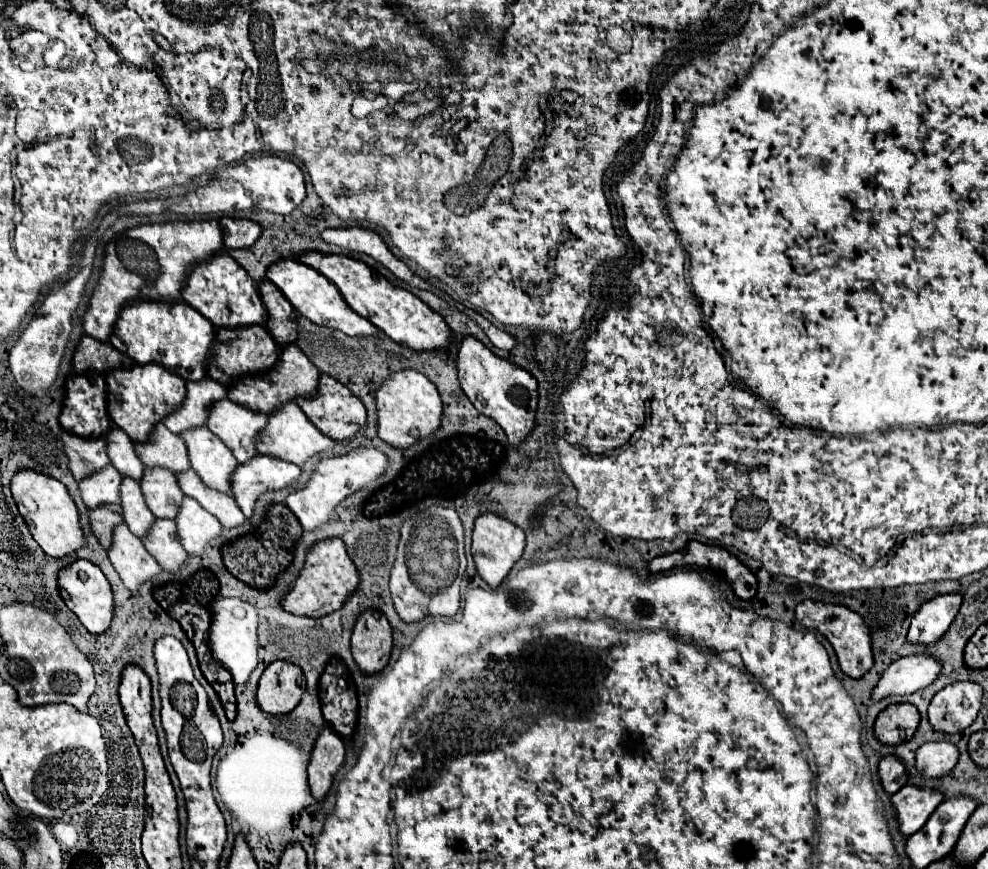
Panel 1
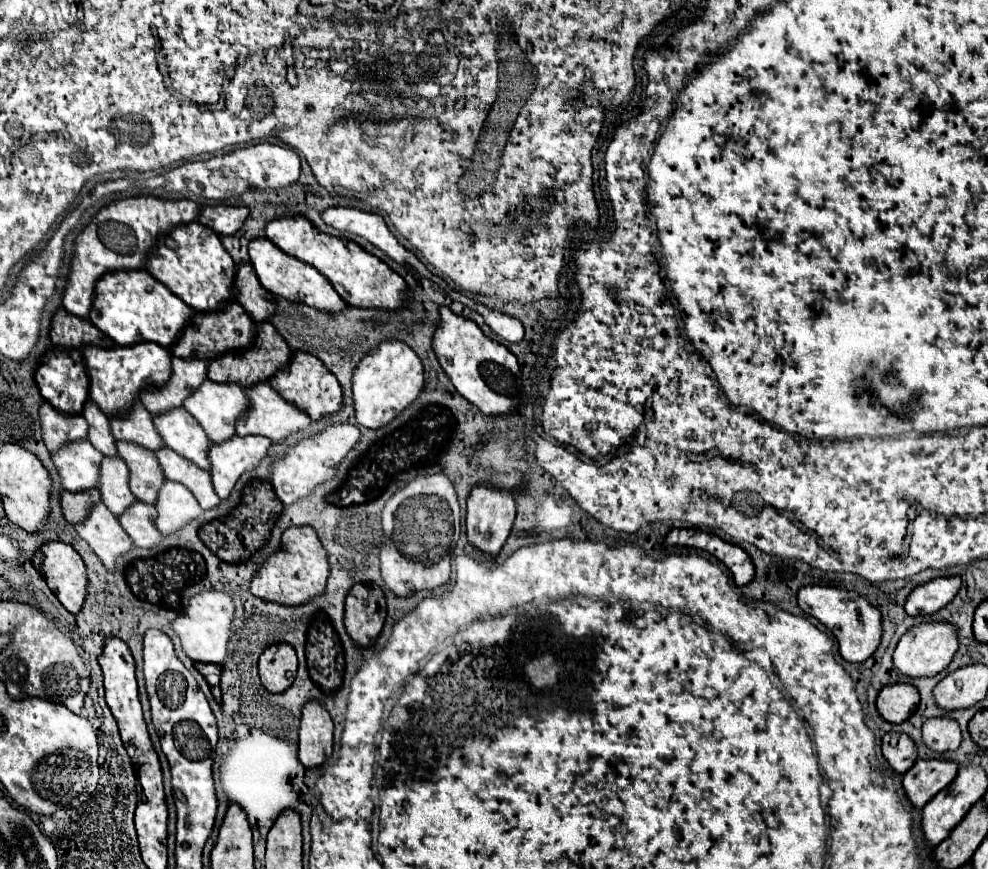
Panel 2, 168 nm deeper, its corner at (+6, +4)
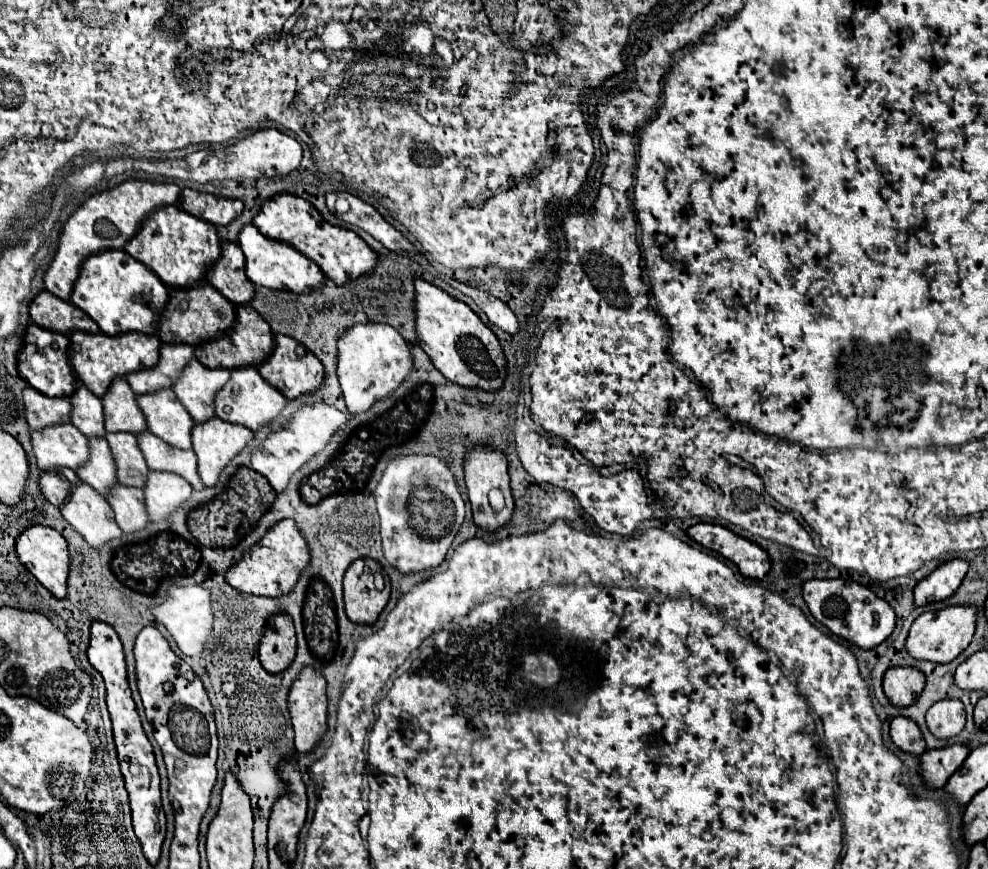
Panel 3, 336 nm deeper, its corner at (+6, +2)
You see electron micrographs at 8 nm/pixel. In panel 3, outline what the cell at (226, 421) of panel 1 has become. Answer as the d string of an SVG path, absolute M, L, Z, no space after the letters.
M194 358L184 366L182 376L172 384L172 390L194 422L204 422L214 416L214 396L228 378L230 372L226 368L204 368L204 364Z

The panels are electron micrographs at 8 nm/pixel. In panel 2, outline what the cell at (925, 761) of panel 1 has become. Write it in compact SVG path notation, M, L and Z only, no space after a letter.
M928 718L922 726L922 740L928 750L944 754L960 746L962 734L958 724L950 718Z

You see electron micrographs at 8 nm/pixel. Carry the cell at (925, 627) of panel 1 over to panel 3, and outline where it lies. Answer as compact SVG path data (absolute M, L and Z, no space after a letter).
M954 558L944 564L940 564L930 576L926 576L916 588L914 588L914 602L916 606L924 606L928 602L938 602L956 592L960 582L964 580L968 572L968 562Z

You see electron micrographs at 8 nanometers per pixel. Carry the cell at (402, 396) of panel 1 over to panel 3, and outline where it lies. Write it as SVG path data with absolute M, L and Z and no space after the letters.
M354 324L338 336L336 374L344 392L346 406L352 414L366 412L376 400L388 396L412 370L412 354L406 340L390 324Z

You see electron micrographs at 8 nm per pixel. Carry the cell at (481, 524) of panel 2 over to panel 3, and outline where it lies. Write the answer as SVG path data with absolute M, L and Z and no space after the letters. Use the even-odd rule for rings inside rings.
M480 446L480 448L470 448L464 456L464 476L466 476L466 486L468 486L468 494L470 494L470 504L472 504L472 512L474 512L474 522L480 528L486 530L498 530L500 526L504 526L514 510L514 500L510 494L510 478L508 478L508 460L506 454L502 450L494 450L488 446ZM492 488L500 488L504 498L506 498L506 506L500 512L494 512L490 502L488 502L488 492Z

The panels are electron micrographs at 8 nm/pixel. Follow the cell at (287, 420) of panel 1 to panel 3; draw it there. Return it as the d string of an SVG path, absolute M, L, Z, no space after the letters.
M232 368L230 380L224 384L224 388L216 394L214 400L214 410L218 418L234 424L242 424L250 430L258 430L270 420L274 420L284 406L286 406L286 398L276 388L272 388L256 368Z

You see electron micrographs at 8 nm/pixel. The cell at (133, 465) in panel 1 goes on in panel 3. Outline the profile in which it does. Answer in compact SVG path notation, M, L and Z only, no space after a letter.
M84 384L76 388L76 392L70 396L72 404L72 424L84 434L84 436L104 436L104 412L102 412L102 400L98 396L92 396Z

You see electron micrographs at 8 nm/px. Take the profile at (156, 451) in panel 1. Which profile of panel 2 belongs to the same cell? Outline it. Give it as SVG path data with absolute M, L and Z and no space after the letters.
M136 402L132 412L128 416L112 418L112 436L122 442L134 442L140 444L152 452L164 448L164 440L160 438L152 414L144 408L142 402Z

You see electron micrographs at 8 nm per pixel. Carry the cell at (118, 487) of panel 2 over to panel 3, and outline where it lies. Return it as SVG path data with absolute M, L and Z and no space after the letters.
M92 436L88 438L88 448L90 448L88 464L82 464L76 470L76 474L80 476L82 482L90 484L92 488L96 488L100 494L106 496L106 492L118 484L116 466L108 442L104 436Z

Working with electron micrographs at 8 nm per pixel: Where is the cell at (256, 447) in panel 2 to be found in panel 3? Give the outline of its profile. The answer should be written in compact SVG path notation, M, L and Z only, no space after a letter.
M214 416L204 424L194 424L192 428L192 450L198 458L198 474L206 486L214 486L222 468L242 452L242 448L252 440L252 430L228 424Z

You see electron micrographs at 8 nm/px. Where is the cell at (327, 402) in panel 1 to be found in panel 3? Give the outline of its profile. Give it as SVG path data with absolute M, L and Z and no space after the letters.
M276 334L276 348L272 348L272 356L268 356L264 364L260 364L258 372L268 384L280 390L286 398L296 398L302 396L304 392L312 392L320 388L320 384L324 382L324 368L320 360L310 350L306 350L298 340L282 334Z

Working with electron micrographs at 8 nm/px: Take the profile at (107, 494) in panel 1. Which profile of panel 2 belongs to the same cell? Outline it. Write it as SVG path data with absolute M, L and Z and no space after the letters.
M88 440L72 442L52 454L62 478L62 486L68 492L98 488L102 458L104 454L100 454Z

